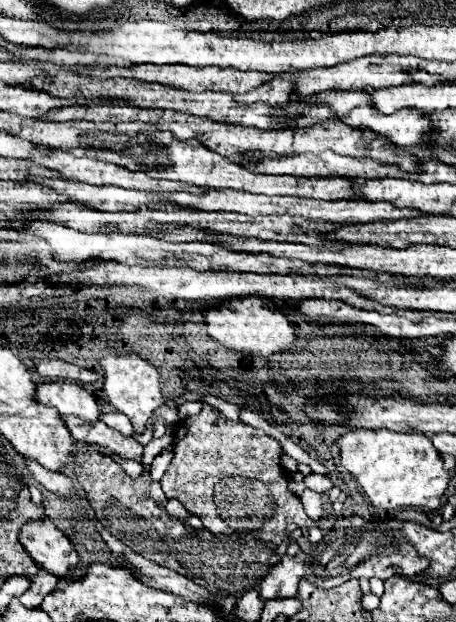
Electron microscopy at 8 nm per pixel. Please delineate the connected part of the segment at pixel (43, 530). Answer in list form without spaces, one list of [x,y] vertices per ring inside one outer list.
[[[47,516],[27,522],[19,532],[19,542],[41,568],[59,574],[61,578],[79,566],[73,544]]]

